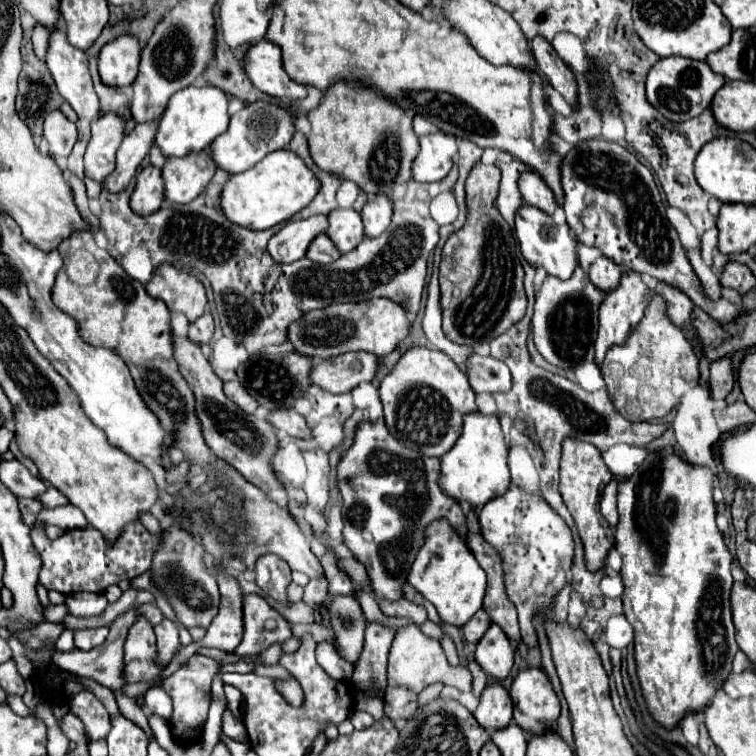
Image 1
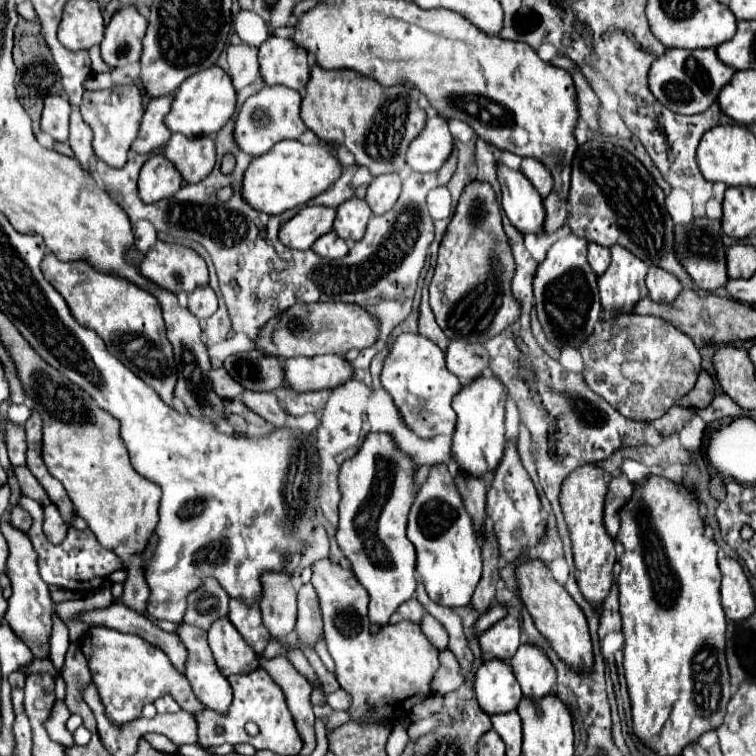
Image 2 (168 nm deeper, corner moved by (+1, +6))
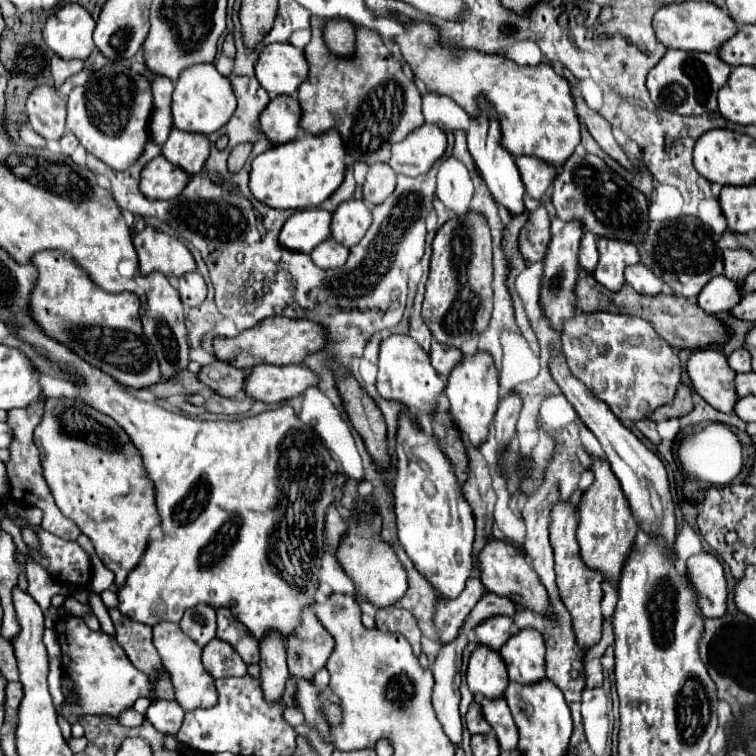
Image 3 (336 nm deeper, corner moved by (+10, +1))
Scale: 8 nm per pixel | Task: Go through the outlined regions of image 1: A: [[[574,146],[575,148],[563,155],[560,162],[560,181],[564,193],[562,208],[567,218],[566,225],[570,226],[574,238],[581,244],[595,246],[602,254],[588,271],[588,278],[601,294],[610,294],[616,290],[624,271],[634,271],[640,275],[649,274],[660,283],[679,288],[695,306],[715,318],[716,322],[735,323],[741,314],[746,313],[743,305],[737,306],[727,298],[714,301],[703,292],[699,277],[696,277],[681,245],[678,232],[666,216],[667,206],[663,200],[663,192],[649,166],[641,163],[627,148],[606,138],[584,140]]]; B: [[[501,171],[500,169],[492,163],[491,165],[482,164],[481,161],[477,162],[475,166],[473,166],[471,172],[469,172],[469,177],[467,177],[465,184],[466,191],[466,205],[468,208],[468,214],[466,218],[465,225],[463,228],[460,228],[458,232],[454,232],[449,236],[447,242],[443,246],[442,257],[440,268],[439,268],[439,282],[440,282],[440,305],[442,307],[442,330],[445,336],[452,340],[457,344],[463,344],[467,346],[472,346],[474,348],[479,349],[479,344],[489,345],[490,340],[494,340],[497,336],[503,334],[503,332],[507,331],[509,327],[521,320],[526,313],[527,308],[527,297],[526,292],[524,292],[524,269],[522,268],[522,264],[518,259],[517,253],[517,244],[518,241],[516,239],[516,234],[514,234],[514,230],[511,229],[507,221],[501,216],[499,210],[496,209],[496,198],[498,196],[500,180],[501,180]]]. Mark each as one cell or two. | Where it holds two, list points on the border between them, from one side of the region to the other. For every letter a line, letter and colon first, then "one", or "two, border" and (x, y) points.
A: two, border (601, 255), (610, 258), (623, 271)
B: one

